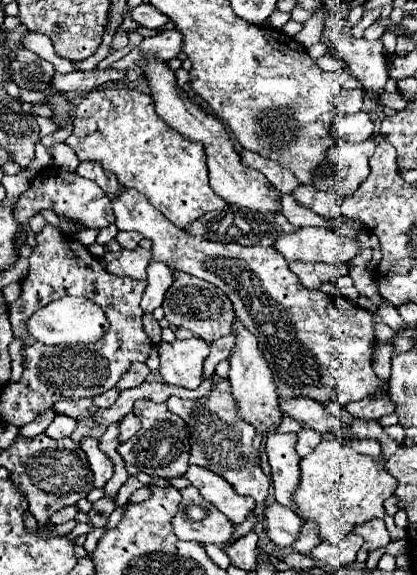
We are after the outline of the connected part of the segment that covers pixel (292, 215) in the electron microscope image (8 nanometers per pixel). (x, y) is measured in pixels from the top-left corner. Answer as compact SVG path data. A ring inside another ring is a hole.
M284 195L284 197L282 197L282 215L284 215L294 227L306 227L306 225L326 227L324 219L318 217L310 207L298 203L298 201L294 199L294 195Z

